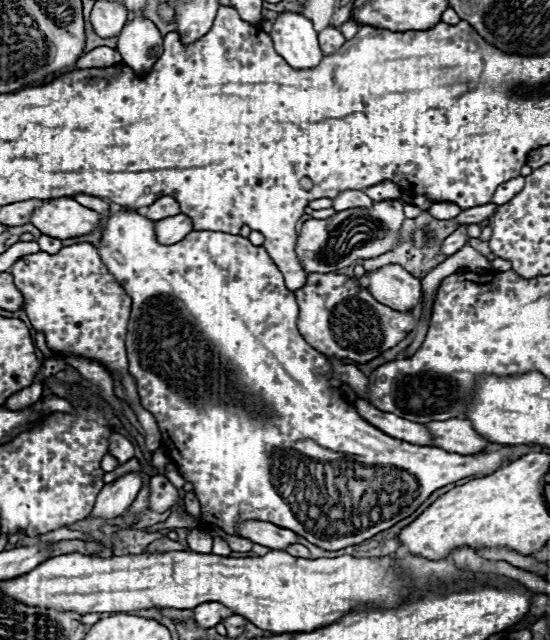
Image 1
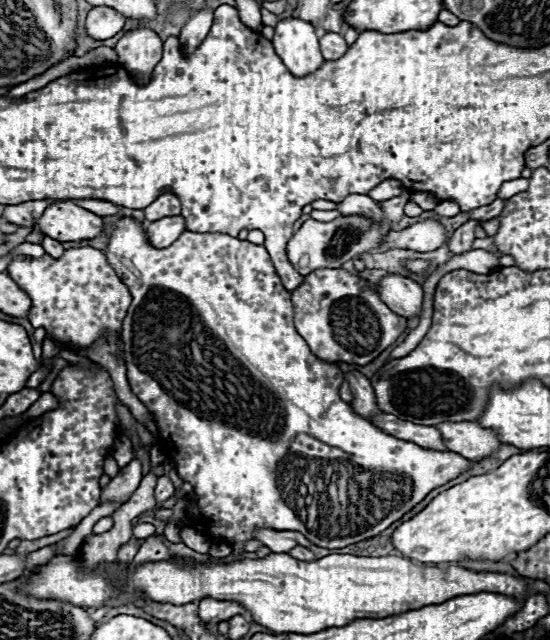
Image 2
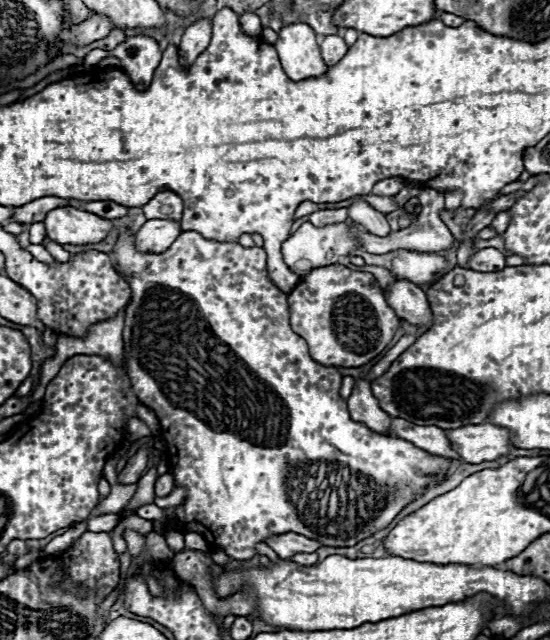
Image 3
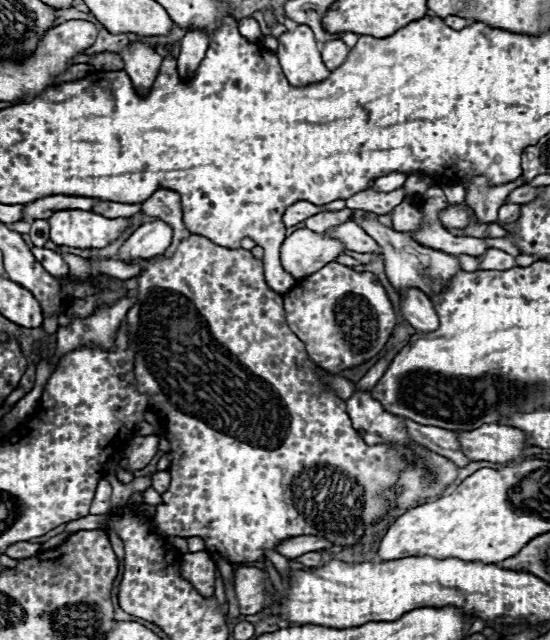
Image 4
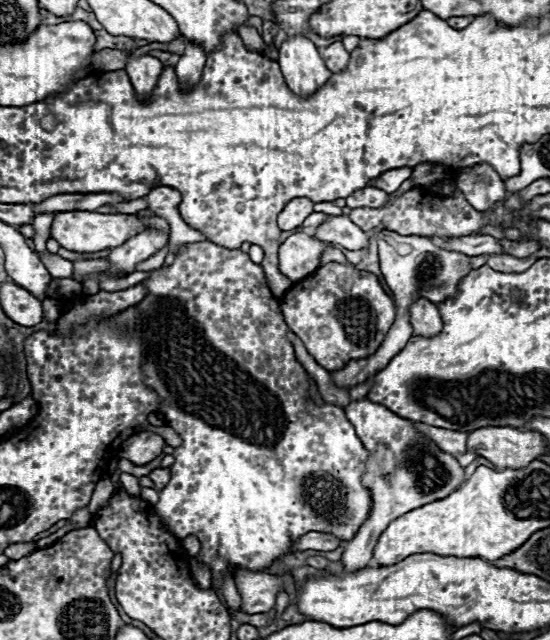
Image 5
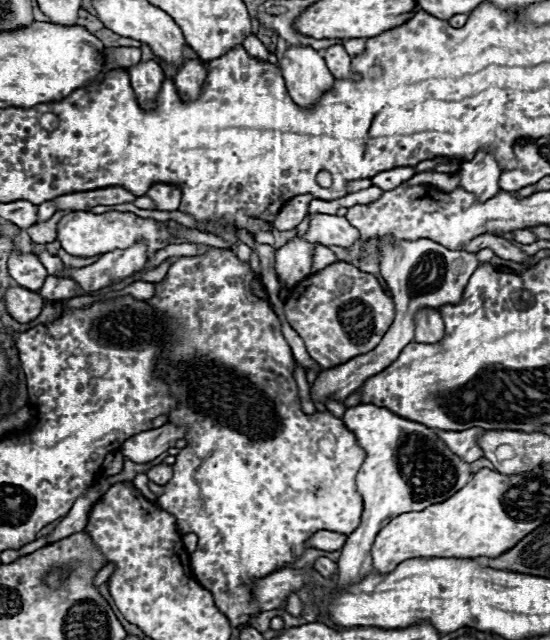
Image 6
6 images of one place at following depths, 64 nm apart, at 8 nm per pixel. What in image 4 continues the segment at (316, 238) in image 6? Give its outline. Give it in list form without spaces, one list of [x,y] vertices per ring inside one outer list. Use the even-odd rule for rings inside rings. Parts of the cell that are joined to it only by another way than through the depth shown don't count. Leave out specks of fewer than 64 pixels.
[[[346,220],[342,224],[336,224],[336,226],[328,228],[326,234],[330,238],[340,240],[348,250],[354,250],[354,252],[380,252],[380,246],[354,220]]]

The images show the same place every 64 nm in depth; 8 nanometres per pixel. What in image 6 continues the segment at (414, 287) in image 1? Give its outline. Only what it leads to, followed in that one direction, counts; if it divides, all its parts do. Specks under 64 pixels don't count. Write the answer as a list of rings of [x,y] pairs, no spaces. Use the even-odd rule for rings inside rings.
[[[422,310],[416,314],[416,342],[438,344],[444,338],[444,322],[436,310]]]

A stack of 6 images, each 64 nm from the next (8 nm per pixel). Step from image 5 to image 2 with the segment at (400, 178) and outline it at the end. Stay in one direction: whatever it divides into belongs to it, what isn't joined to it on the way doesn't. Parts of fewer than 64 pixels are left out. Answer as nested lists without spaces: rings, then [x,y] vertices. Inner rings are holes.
[[[384,180],[384,182],[380,182],[378,186],[374,186],[374,188],[368,192],[368,196],[370,196],[372,200],[382,202],[382,200],[390,200],[392,196],[398,196],[400,192],[402,192],[402,184],[400,184],[398,180]]]

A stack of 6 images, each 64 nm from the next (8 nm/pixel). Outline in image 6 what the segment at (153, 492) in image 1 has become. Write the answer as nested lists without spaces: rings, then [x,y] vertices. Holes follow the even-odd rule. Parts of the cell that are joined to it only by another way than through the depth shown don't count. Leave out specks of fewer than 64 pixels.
[[[158,464],[158,466],[150,468],[146,474],[148,474],[148,478],[150,478],[152,482],[164,486],[164,484],[172,478],[172,466],[170,466],[170,464]]]

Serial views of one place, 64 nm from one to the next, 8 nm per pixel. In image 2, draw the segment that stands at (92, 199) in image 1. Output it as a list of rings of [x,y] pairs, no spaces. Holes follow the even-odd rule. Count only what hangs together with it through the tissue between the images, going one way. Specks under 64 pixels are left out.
[[[76,200],[76,204],[84,210],[90,210],[98,216],[114,216],[120,212],[120,208],[112,202],[106,202],[106,200]]]

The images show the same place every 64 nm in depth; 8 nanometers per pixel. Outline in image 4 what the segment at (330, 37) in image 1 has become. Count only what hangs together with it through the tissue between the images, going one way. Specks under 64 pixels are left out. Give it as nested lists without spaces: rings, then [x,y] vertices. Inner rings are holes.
[[[332,40],[322,46],[322,60],[330,70],[336,70],[338,66],[344,64],[344,60],[348,58],[348,52],[350,48],[342,40]]]

